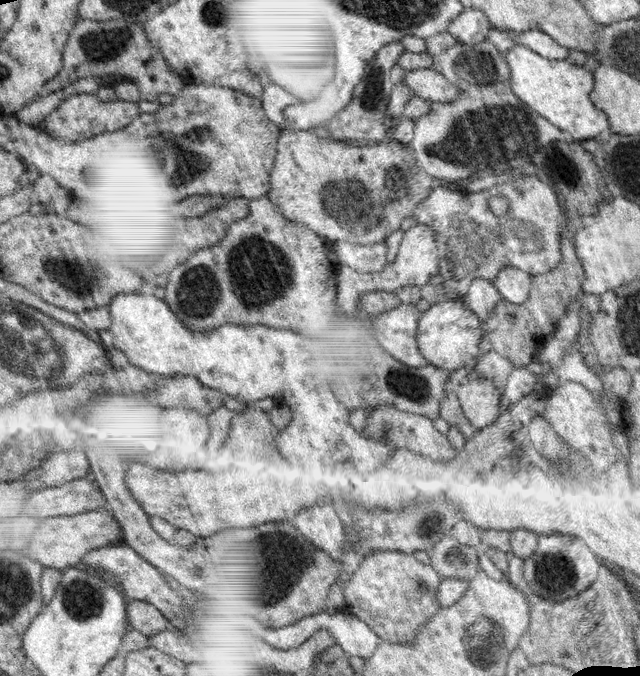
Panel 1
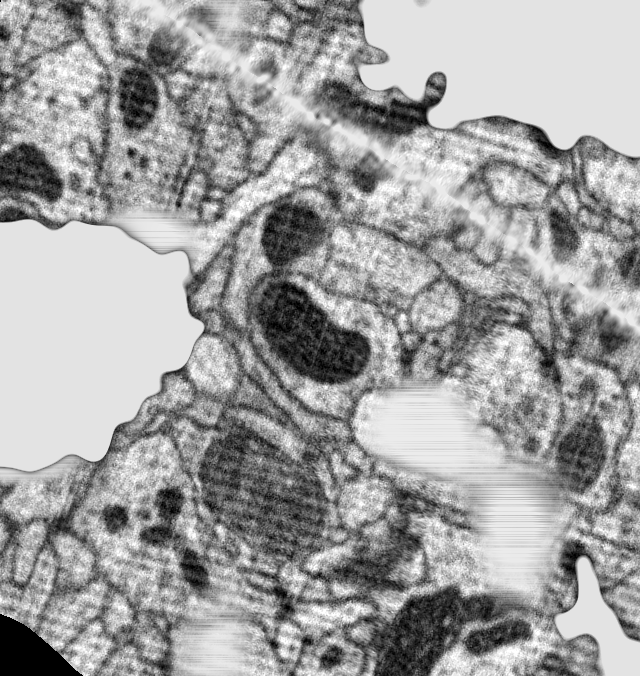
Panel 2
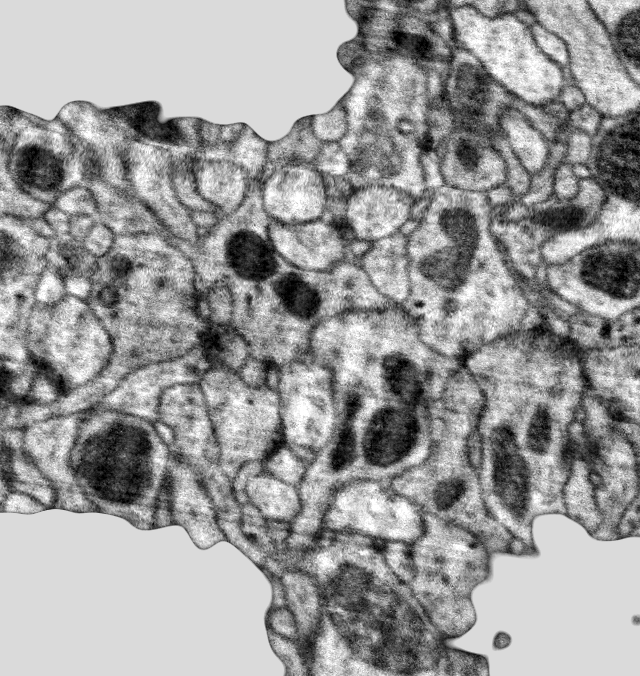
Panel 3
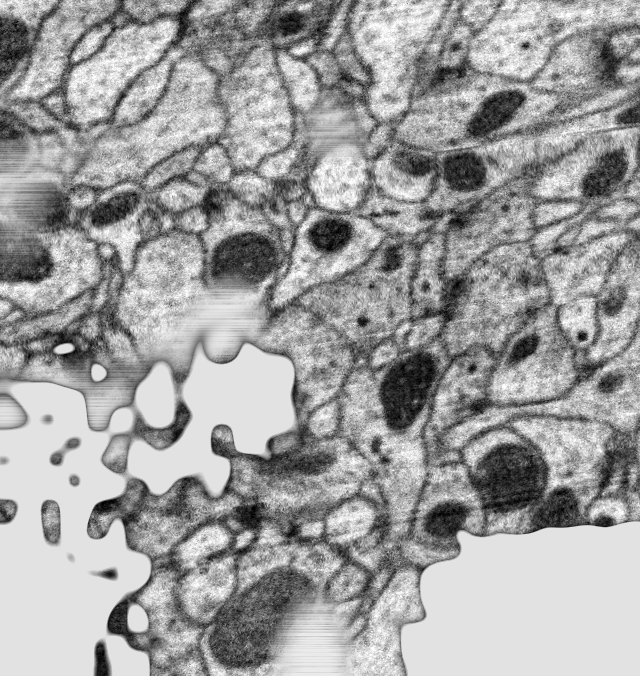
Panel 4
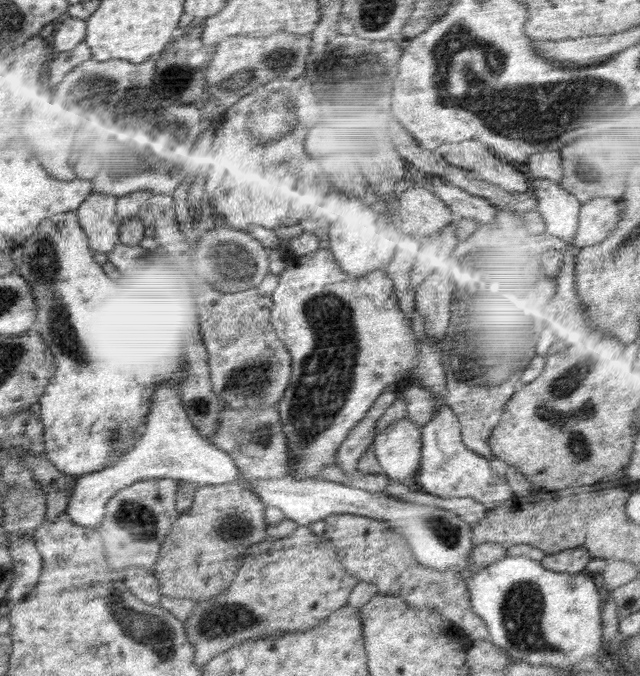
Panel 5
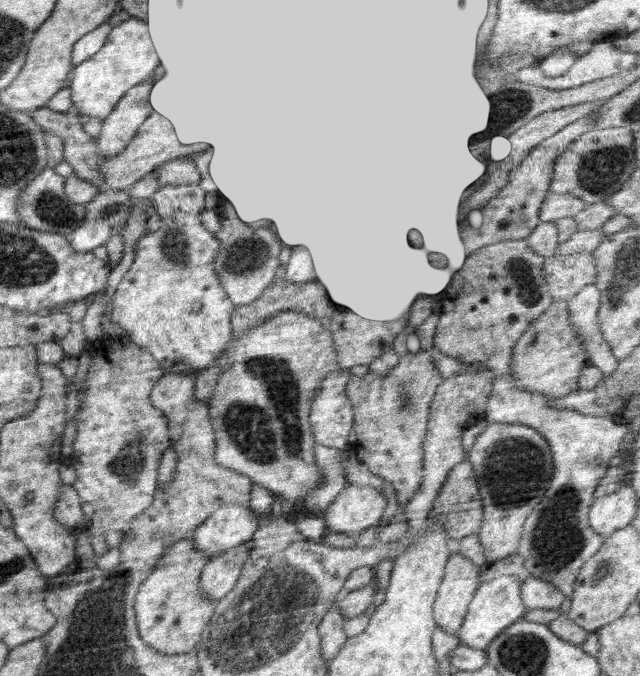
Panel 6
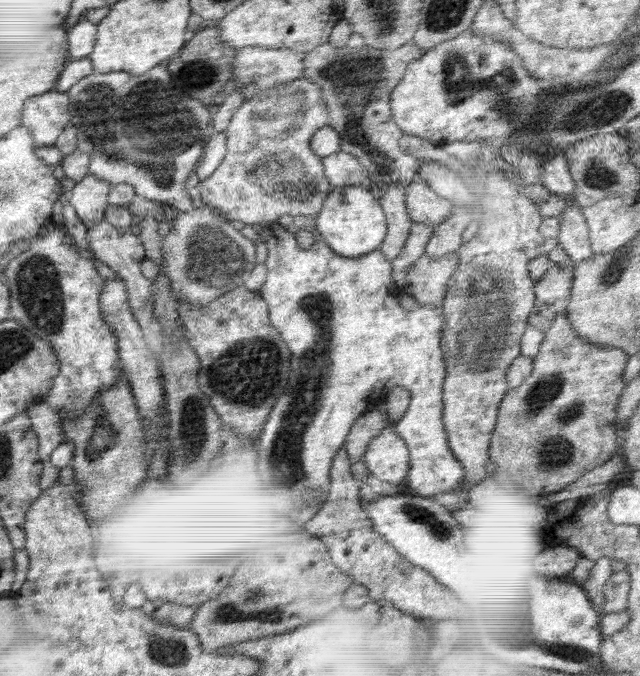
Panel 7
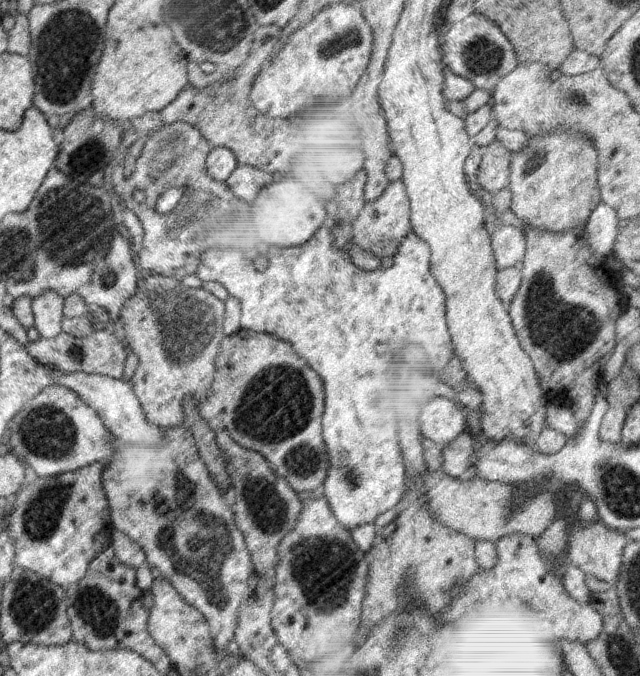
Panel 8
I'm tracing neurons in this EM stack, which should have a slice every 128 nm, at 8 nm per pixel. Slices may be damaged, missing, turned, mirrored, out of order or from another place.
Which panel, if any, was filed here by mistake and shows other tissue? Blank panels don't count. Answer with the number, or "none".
none

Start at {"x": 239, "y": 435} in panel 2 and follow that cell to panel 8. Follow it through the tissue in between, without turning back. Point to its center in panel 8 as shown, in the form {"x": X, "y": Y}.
{"x": 432, "y": 144}

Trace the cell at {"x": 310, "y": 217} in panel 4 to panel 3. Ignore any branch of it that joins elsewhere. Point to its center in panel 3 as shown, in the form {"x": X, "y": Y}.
{"x": 315, "y": 245}

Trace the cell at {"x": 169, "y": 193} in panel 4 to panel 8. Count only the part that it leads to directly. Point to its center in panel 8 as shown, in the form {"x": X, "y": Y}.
{"x": 175, "y": 331}

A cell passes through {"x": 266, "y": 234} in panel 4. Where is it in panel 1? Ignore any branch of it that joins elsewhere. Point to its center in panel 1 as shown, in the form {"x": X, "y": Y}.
{"x": 372, "y": 258}

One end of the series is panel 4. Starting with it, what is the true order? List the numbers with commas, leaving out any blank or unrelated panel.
4, 6, 3, 1, 8, 7, 5, 2

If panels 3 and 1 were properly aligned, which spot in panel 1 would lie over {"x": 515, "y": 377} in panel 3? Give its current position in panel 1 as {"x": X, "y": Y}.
{"x": 230, "y": 155}

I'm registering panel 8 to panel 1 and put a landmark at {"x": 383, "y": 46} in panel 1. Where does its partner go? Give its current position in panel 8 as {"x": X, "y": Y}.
{"x": 20, "y": 352}

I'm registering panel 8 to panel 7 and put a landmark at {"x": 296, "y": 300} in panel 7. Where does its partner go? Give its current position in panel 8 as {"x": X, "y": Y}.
{"x": 280, "y": 317}

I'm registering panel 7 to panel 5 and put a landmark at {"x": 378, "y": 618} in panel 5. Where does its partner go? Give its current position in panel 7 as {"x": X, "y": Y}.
{"x": 369, "y": 614}

